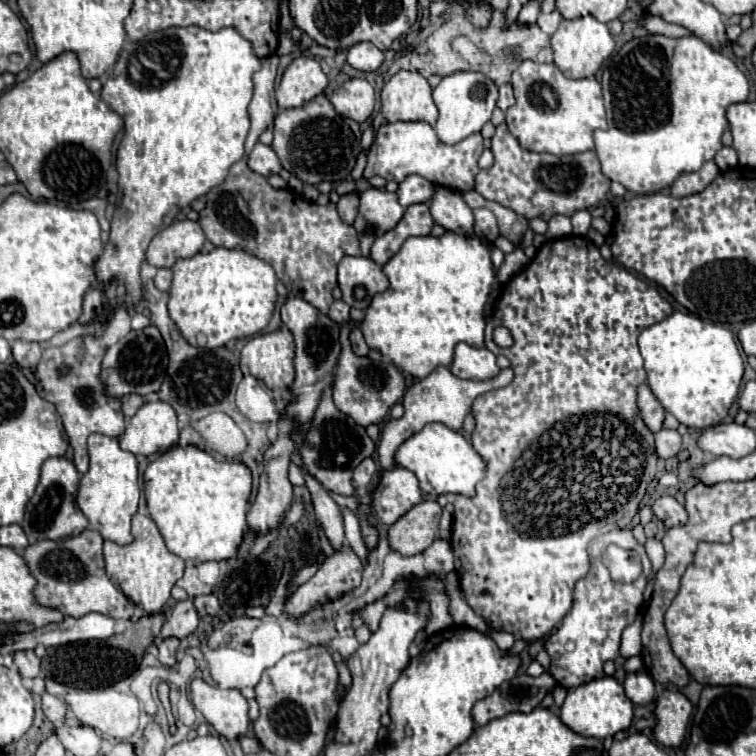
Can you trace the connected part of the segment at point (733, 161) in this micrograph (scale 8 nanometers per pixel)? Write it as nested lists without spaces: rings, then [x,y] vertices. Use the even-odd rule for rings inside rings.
[[[720,148],[714,156],[714,162],[720,166],[720,170],[730,170],[730,168],[736,168],[738,166],[738,156],[736,156],[736,150],[734,148]]]

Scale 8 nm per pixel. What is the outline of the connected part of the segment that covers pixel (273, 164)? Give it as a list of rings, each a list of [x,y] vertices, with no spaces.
[[[256,142],[254,150],[250,152],[250,156],[248,156],[248,166],[250,166],[252,172],[262,174],[264,178],[268,178],[268,176],[272,176],[272,174],[278,174],[278,172],[282,170],[282,164],[280,164],[276,152],[274,152],[270,146],[262,144],[262,142]]]

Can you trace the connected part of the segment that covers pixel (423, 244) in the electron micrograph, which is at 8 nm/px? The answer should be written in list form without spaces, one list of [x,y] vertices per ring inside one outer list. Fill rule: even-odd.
[[[450,230],[442,236],[408,238],[400,252],[396,252],[382,270],[390,280],[390,288],[372,298],[362,322],[362,334],[370,348],[380,350],[404,374],[412,374],[416,378],[426,378],[426,374],[438,366],[450,366],[454,348],[460,342],[484,348],[484,310],[490,294],[500,286],[490,260],[488,242],[478,236],[460,236]]]

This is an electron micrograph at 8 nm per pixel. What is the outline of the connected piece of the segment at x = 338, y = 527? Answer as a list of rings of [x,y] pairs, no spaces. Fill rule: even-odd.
[[[306,474],[306,486],[312,494],[312,502],[314,502],[314,512],[316,518],[320,522],[320,526],[324,528],[330,544],[334,546],[334,550],[338,550],[344,544],[344,522],[342,522],[342,512],[336,506],[336,502],[328,496],[328,490],[316,482],[310,474]]]

